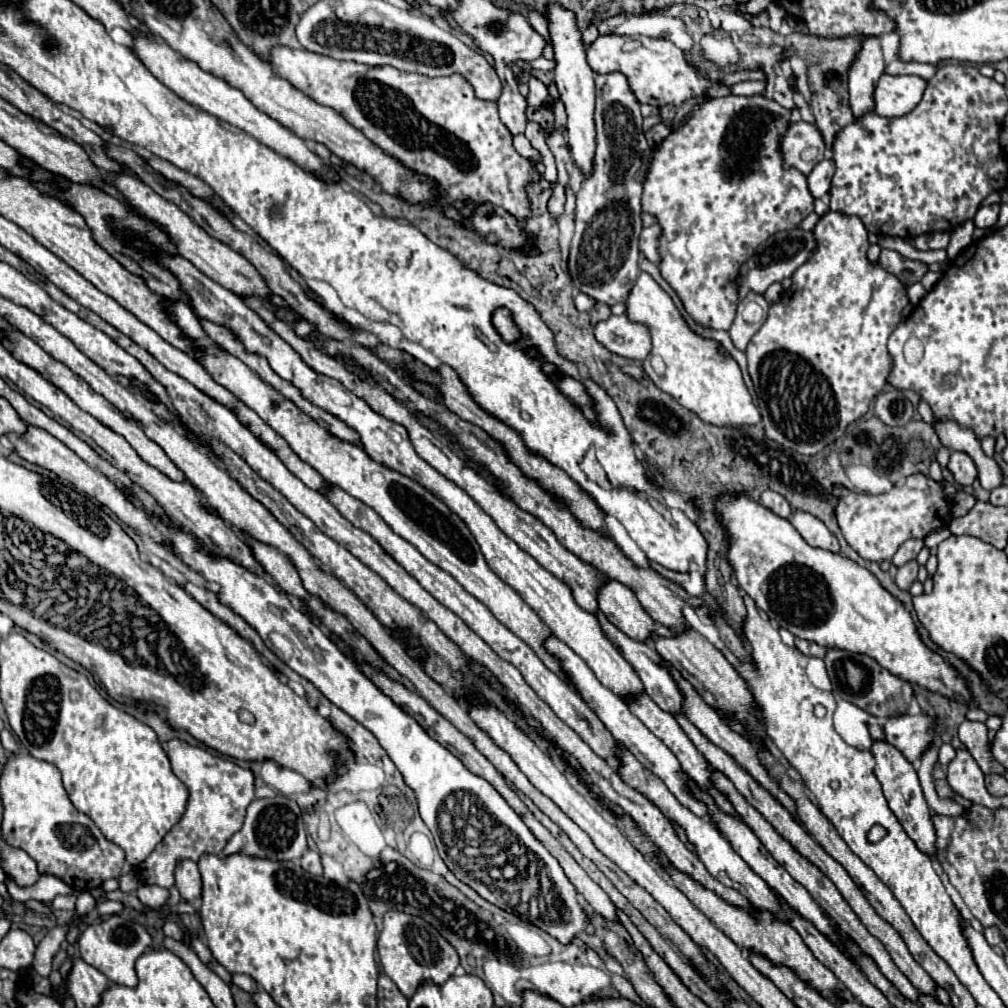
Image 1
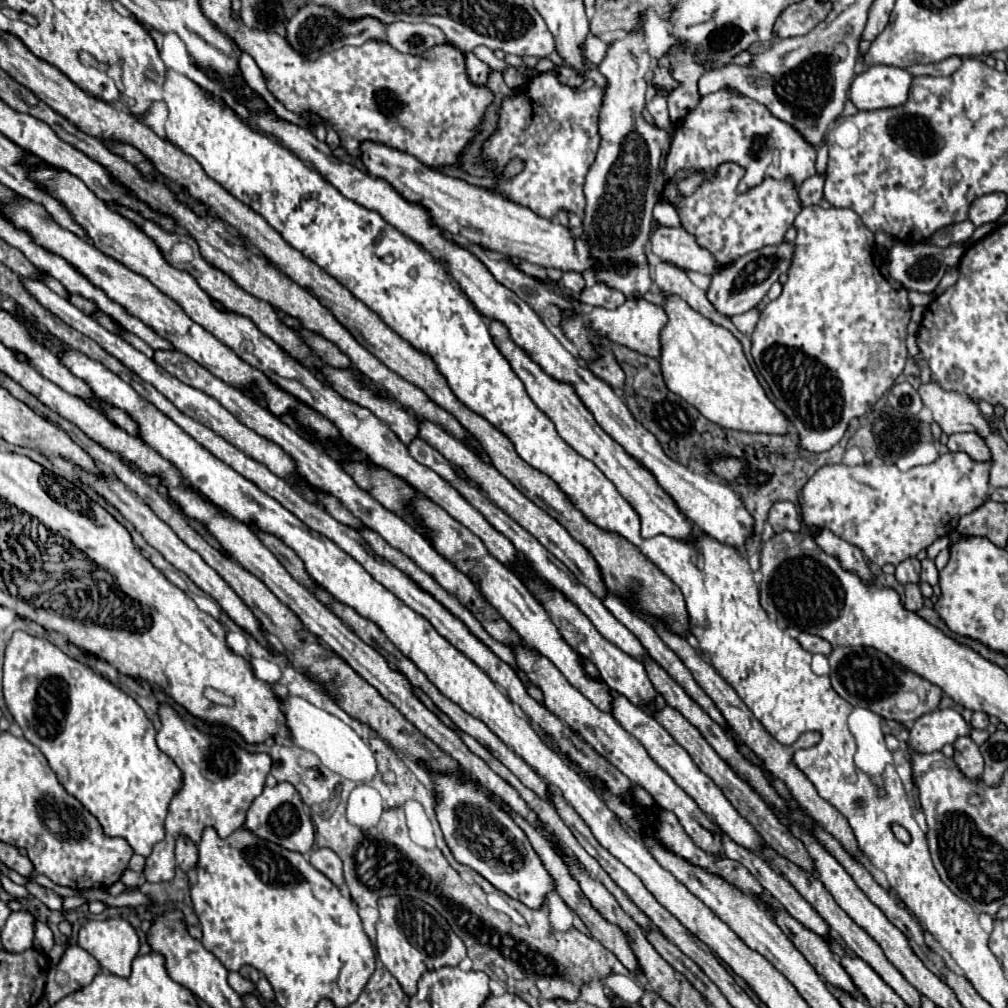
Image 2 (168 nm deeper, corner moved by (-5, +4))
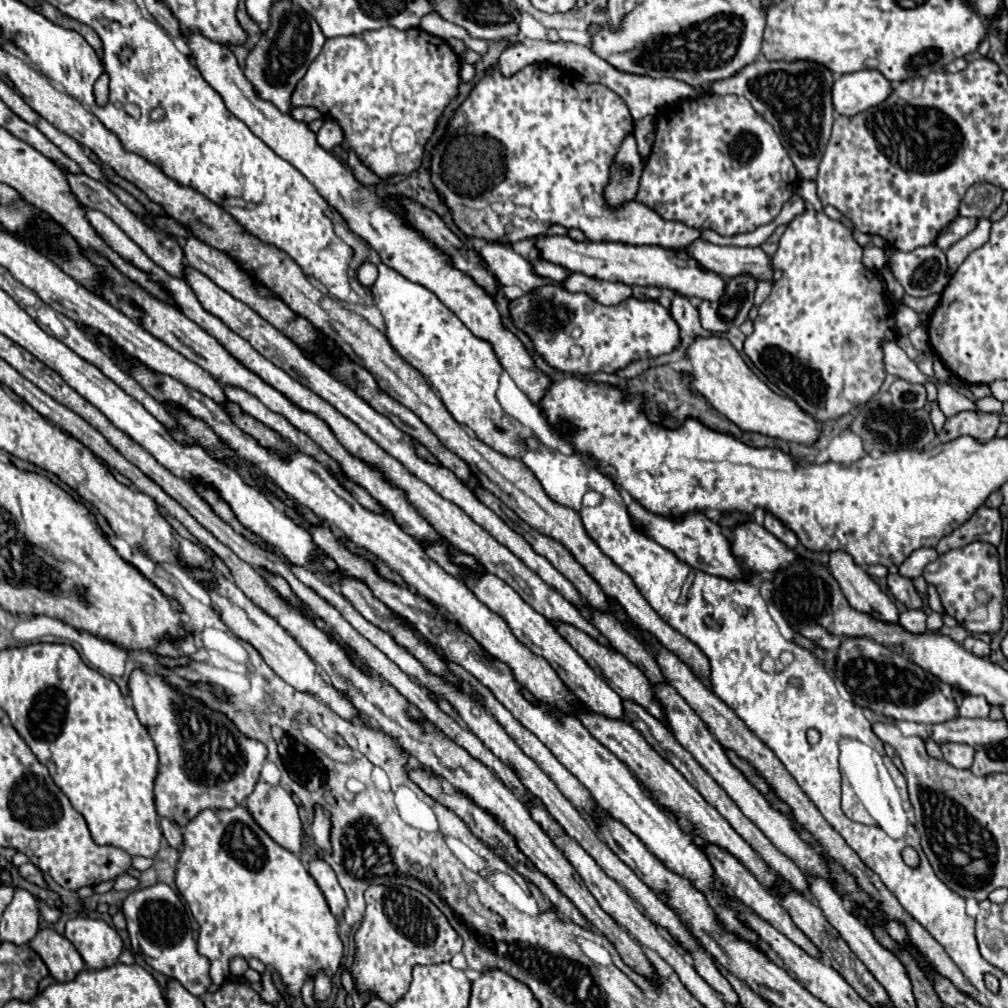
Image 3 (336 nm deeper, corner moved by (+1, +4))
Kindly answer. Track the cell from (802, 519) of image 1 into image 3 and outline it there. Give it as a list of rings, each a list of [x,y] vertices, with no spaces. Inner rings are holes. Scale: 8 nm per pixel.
[[[831,552],[829,566],[833,578],[839,582],[843,596],[849,606],[859,612],[877,614],[881,620],[889,624],[899,622],[897,606],[879,590],[873,578],[853,562],[853,558],[845,552]]]

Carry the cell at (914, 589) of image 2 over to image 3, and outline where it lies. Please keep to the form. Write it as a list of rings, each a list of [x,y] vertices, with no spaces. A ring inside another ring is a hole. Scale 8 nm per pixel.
[[[907,610],[899,616],[899,624],[913,634],[925,634],[927,626],[925,626],[925,612],[923,610]]]

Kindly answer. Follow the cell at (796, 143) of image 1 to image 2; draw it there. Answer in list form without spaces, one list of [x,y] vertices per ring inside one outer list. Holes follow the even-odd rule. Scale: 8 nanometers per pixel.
[[[721,90],[703,96],[697,108],[675,124],[675,136],[665,160],[665,170],[669,176],[681,168],[699,170],[699,174],[679,182],[679,192],[687,196],[705,180],[709,180],[713,168],[721,162],[737,162],[747,170],[739,184],[739,192],[759,184],[765,176],[791,176],[797,184],[801,184],[805,178],[815,174],[815,148],[807,144],[807,140],[803,140],[803,136],[799,136],[791,124],[783,124],[783,120],[775,118],[763,104],[737,92]]]

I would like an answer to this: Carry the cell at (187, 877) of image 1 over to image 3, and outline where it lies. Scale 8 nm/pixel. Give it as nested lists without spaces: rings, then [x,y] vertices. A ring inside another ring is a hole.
[[[161,818],[159,824],[161,824],[161,830],[163,830],[163,836],[165,836],[167,844],[173,846],[173,848],[181,848],[181,844],[183,844],[183,832],[181,832],[179,824],[173,822],[173,820],[165,820],[165,818]]]

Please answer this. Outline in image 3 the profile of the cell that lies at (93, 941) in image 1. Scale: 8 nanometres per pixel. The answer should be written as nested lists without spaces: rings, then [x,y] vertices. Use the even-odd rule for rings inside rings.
[[[71,918],[65,926],[65,938],[77,948],[87,968],[93,970],[113,966],[123,950],[117,930],[97,918]]]

